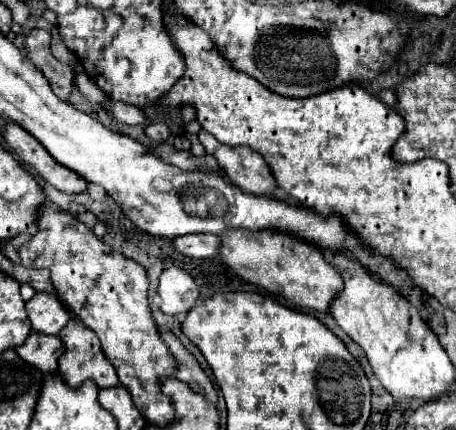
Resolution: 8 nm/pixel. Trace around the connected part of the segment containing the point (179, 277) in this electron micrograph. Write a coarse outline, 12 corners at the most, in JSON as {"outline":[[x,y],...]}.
{"outline":[[180,267],[160,275],[162,313],[186,315],[200,297]]}

